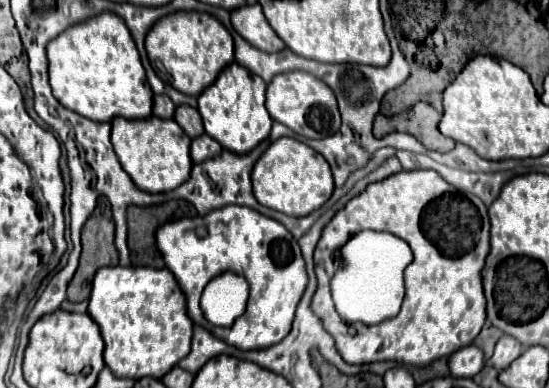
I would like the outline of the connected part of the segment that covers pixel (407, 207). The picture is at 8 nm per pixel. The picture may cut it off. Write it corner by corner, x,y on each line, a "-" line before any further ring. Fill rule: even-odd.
401,171
367,185
363,193
353,197
325,225
313,255
317,291
313,295
311,309
321,319
325,331
335,339
337,351
347,363
403,361
411,365
425,365
433,359
449,357
455,349
471,345
481,331
485,323
481,271
487,253
489,217
487,207
479,197
463,195
435,171
-
363,229
393,233
407,241
413,251
413,261
405,273
403,307
397,317
379,325
343,323
339,315
335,315
329,293
329,277
337,269
335,261
343,243

